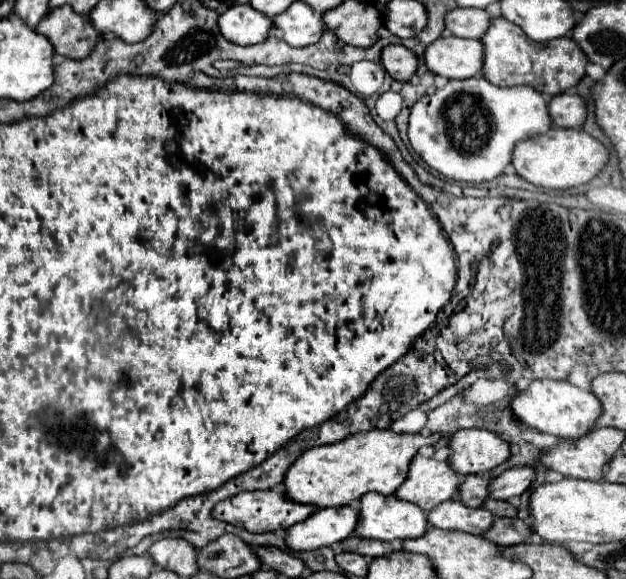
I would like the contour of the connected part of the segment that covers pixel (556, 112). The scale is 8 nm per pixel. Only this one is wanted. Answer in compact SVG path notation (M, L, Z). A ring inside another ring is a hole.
M577 93L555 95L549 101L549 113L555 127L581 127L587 119L587 103Z

